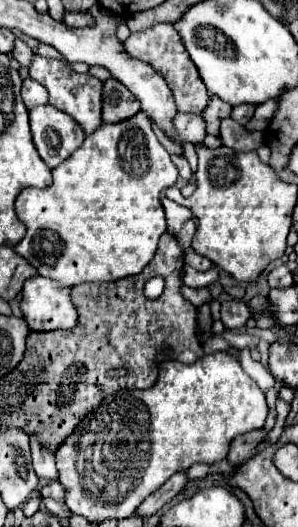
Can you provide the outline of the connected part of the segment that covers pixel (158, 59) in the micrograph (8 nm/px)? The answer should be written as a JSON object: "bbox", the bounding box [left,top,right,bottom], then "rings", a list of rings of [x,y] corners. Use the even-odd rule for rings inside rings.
{"bbox":[124,24,208,114],"rings":[[[154,24],[148,30],[132,32],[124,42],[124,50],[130,56],[150,64],[158,74],[162,74],[162,78],[166,80],[166,84],[170,86],[170,90],[174,94],[178,112],[196,112],[198,114],[206,108],[206,104],[208,104],[206,86],[200,80],[198,70],[194,70],[194,64],[190,62],[190,58],[182,58],[182,54],[184,54],[182,42],[180,42],[180,36],[178,36],[178,32],[174,30],[172,24]]]}

